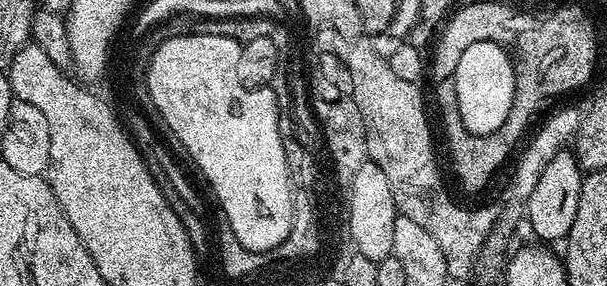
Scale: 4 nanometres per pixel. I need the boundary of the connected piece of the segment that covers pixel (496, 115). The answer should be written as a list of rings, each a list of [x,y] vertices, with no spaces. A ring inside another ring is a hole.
[[[493,42],[471,44],[459,56],[459,64],[451,77],[458,97],[459,115],[471,133],[490,134],[507,120],[515,96],[515,72],[509,51]]]

